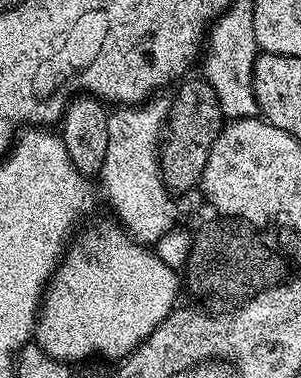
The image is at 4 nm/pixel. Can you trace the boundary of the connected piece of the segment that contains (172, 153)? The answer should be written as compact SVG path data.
M187 77L172 97L160 147L162 178L167 188L178 196L201 183L204 164L208 164L212 144L216 144L216 136L220 136L224 125L220 100L216 98L216 92L212 92L212 84L208 84L205 77L194 77Z

